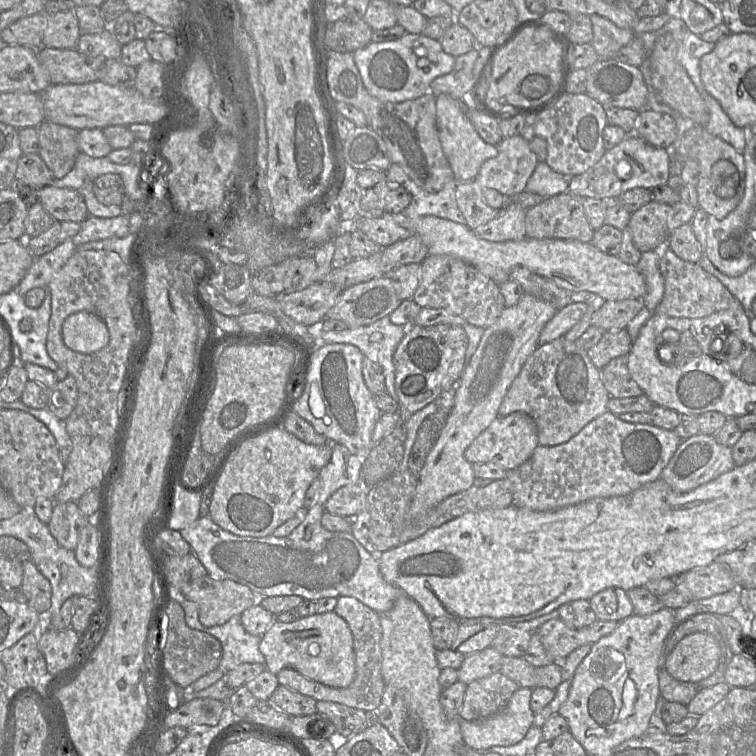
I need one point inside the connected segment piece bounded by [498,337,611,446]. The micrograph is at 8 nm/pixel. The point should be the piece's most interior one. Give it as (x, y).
(559, 387)

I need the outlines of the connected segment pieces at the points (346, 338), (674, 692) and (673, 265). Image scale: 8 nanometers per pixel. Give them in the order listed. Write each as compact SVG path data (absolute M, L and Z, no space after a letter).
M389 316L371 324L348 328L340 332L323 331L328 343L348 343L356 346L371 361L378 363L385 377L386 392L397 400L393 354L406 333L404 326L395 325Z
M663 653L658 662L658 679L660 696L666 702L677 702L688 705L701 690L724 681L724 674L729 662L719 663L715 672L698 682L681 682L673 678L666 669L666 659L669 654Z
M668 247L660 251L659 268L664 278L664 295L653 313L669 317L703 318L728 309L734 306L734 301L738 301L715 276L705 271L699 263L691 263L679 258Z

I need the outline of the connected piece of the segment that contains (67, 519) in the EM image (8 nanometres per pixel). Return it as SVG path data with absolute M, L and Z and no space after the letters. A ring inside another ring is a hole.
M77 502L55 503L48 528L61 546L75 551L80 531L88 522Z

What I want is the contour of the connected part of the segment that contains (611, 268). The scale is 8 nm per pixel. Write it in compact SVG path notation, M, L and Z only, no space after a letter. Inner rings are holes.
M423 216L418 218L404 218L402 225L413 234L420 236L429 255L450 255L456 257L500 285L510 279L510 271L516 266L524 266L532 272L551 279L559 288L570 293L589 291L597 294L601 301L620 301L627 299L642 299L646 292L646 283L643 275L636 266L628 265L618 256L603 253L591 242L585 243L576 239L533 239L525 237L519 241L491 242L475 235L466 225L436 216Z

